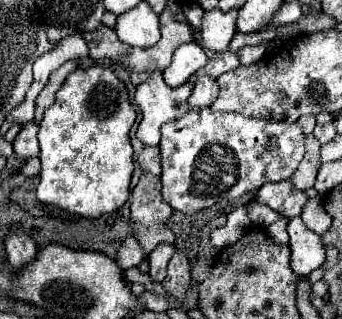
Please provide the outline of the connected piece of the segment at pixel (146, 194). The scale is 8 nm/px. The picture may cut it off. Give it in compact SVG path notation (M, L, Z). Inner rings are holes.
M148 172L142 174L138 186L132 190L132 222L134 236L138 238L142 252L148 256L160 242L174 244L174 234L166 228L172 208L162 200L160 178Z

